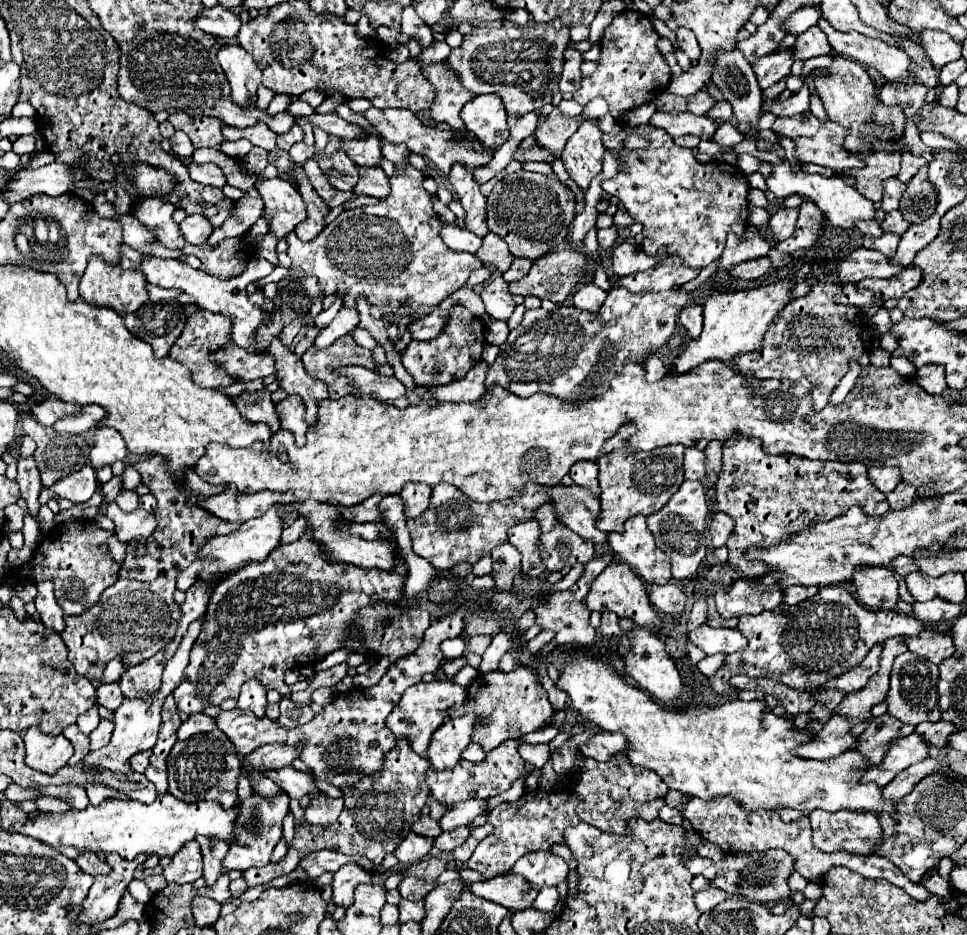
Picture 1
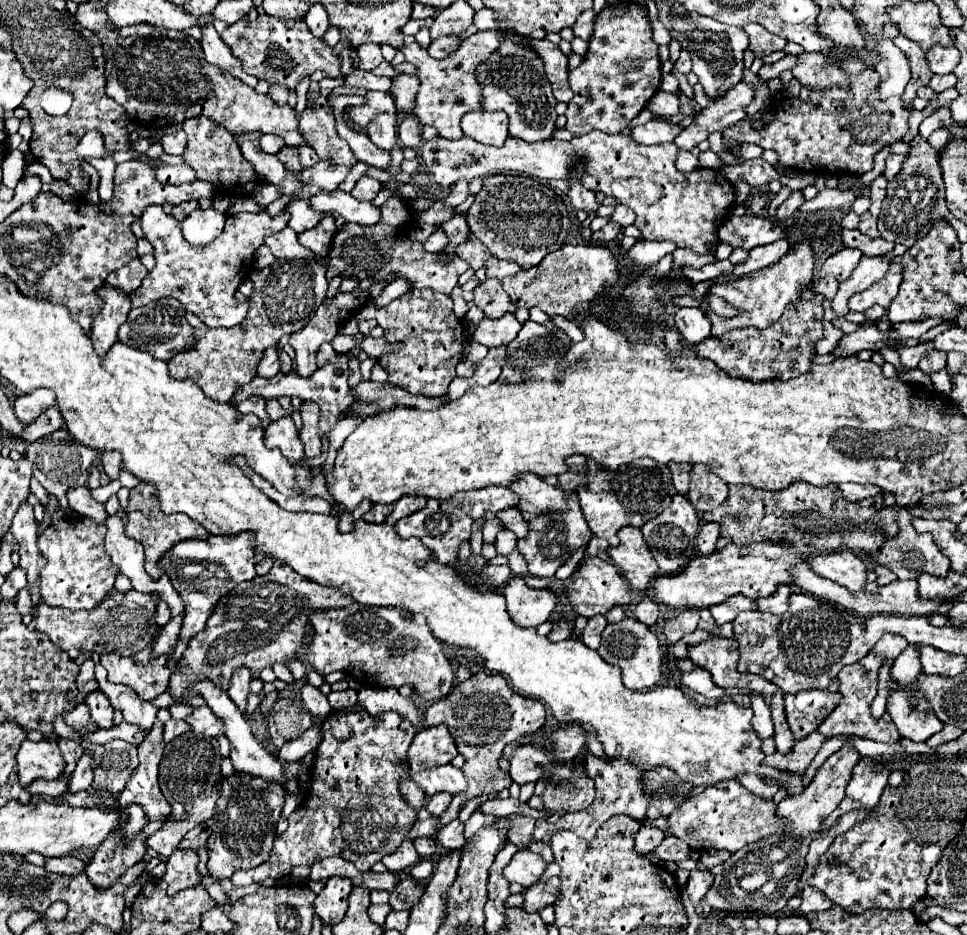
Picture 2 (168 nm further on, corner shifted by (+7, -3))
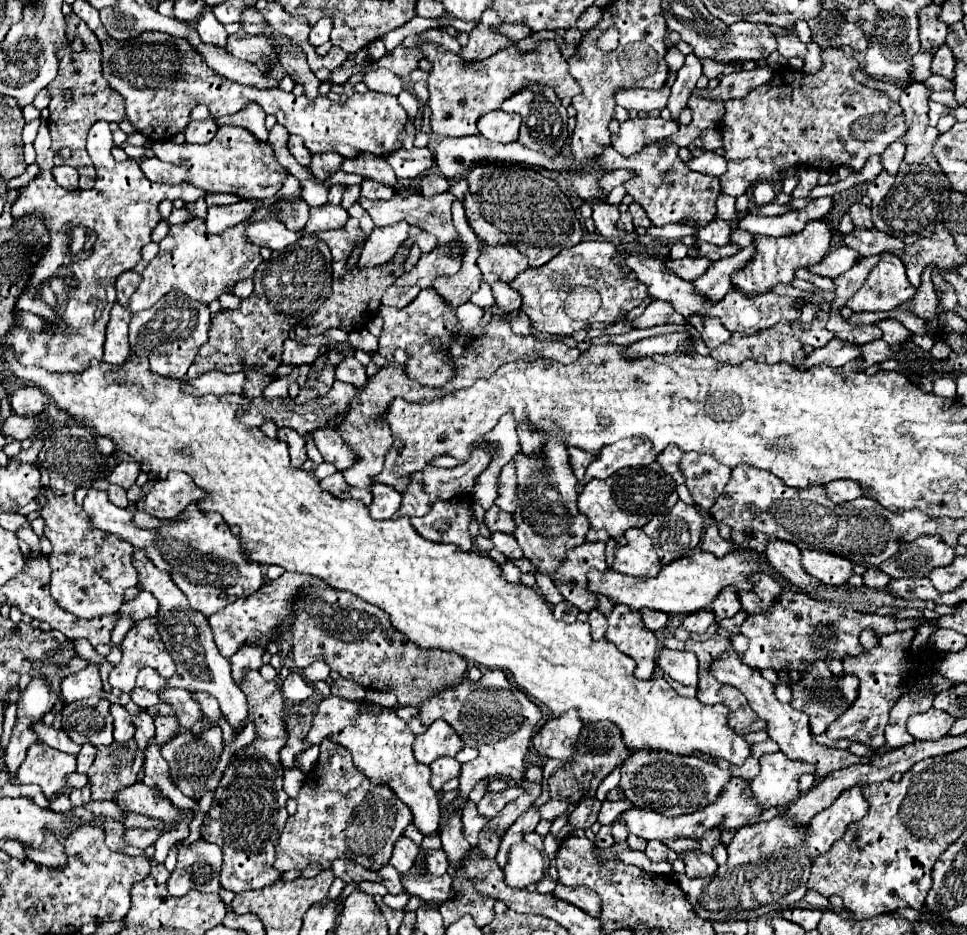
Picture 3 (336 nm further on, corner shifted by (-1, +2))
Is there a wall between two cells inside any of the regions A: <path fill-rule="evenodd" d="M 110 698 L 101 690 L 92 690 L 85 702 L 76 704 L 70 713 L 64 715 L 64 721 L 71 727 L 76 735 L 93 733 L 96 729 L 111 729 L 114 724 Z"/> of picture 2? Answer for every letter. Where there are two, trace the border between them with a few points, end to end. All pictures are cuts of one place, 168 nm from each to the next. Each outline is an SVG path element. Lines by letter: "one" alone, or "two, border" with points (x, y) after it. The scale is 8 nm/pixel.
A: two, border (85, 702), (89, 715), (98, 728)

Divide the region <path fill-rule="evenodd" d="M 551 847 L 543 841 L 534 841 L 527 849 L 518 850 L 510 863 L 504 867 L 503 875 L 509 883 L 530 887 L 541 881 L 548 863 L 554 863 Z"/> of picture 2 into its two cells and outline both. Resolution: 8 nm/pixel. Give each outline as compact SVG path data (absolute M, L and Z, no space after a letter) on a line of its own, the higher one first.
M534 841L529 845L528 850L532 851L532 853L536 853L537 855L541 855L541 857L545 858L545 861L548 863L555 862L555 857L554 854L552 854L551 847L546 845L546 843L543 843L543 841Z
M527 849L518 850L510 863L504 867L503 875L509 883L519 883L522 887L530 887L541 881L548 867L545 858Z

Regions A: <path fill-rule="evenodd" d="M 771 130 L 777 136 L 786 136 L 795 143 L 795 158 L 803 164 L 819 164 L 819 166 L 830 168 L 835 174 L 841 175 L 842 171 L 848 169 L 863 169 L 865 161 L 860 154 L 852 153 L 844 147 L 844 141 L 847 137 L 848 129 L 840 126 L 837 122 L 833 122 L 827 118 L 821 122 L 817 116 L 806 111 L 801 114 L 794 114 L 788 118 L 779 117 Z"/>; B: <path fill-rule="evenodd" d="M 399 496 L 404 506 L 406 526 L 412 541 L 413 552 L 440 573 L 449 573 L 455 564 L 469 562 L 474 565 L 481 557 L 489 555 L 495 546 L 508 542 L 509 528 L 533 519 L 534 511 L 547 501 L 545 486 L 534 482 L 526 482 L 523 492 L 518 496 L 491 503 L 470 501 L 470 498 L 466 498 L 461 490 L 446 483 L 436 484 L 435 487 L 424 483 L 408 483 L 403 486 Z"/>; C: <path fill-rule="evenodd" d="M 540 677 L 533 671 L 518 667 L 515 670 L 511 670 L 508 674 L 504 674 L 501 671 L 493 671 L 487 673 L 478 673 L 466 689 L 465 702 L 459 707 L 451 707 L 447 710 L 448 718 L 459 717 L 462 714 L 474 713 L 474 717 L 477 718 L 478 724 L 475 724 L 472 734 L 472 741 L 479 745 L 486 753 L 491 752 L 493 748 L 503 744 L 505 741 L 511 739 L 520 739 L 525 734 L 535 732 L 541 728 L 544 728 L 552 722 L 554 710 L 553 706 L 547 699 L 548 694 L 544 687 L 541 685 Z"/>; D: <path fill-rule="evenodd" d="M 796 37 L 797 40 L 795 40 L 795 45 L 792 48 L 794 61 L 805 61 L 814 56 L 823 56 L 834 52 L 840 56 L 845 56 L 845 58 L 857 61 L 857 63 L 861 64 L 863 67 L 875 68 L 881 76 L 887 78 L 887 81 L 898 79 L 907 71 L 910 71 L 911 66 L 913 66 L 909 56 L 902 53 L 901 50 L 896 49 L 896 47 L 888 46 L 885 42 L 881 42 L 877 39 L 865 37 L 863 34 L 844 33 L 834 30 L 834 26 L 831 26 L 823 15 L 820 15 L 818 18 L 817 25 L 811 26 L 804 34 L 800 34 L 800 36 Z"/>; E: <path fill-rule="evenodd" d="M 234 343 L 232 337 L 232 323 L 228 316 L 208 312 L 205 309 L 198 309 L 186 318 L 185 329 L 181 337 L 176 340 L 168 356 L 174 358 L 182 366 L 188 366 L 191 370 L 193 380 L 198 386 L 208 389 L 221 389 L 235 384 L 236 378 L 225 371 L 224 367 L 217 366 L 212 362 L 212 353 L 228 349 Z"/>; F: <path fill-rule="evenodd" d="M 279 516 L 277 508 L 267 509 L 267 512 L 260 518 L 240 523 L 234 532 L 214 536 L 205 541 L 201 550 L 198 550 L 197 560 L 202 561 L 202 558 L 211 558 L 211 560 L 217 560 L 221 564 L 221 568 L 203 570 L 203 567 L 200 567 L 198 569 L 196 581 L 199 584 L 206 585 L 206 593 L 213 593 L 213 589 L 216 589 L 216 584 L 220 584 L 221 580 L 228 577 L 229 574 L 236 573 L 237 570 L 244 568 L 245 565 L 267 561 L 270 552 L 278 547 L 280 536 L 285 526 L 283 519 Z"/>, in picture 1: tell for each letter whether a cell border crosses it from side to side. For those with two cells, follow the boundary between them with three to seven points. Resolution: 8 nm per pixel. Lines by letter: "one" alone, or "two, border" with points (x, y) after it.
A: one
B: two, border (432, 487), (429, 503), (424, 511), (415, 517), (406, 518)
C: one
D: two, border (816, 25), (820, 27), (832, 51)
E: one
F: one

